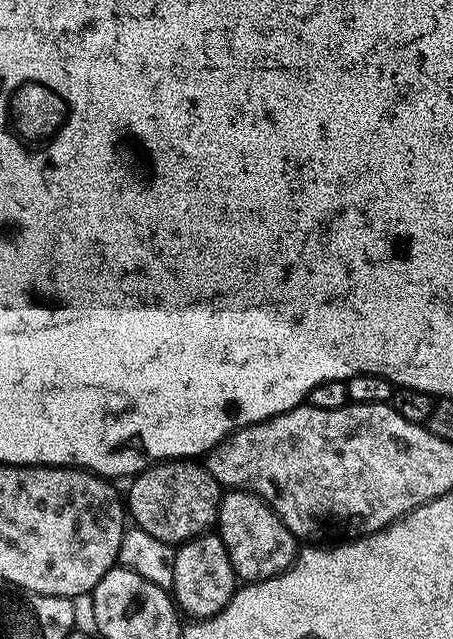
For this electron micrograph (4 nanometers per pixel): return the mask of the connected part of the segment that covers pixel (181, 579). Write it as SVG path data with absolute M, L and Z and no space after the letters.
M217 534L193 536L177 545L174 553L174 584L172 596L177 607L190 618L217 616L228 606L236 591L234 567L228 558L228 550Z

